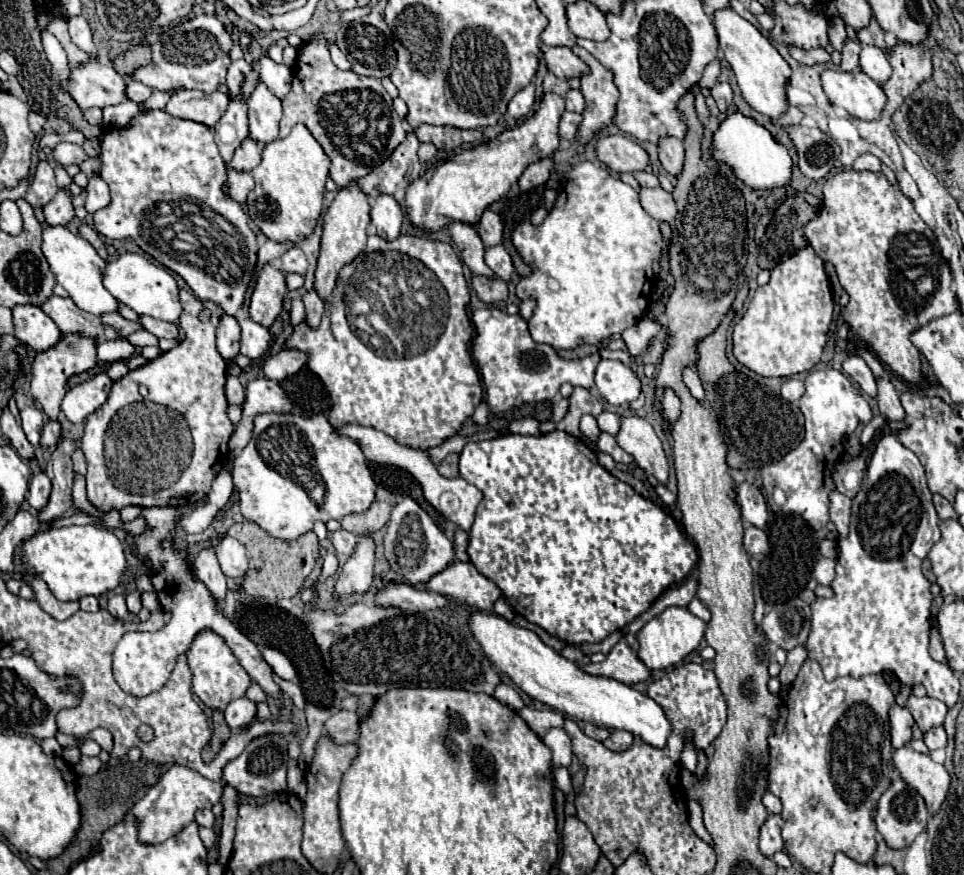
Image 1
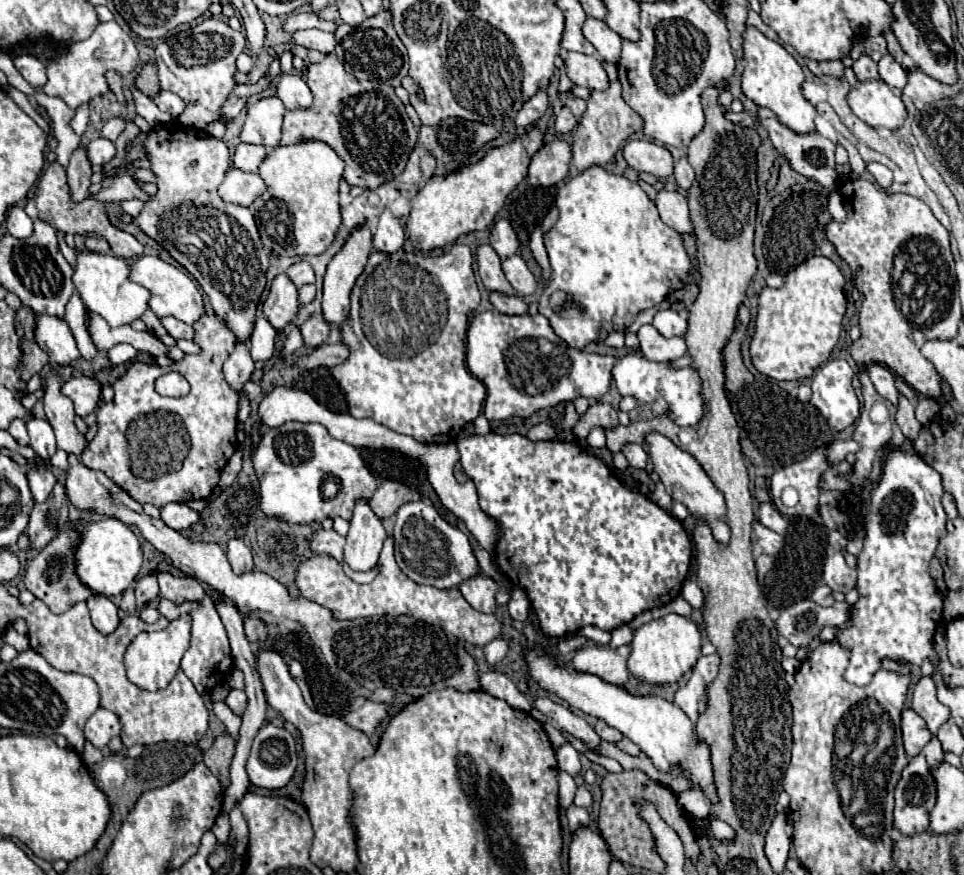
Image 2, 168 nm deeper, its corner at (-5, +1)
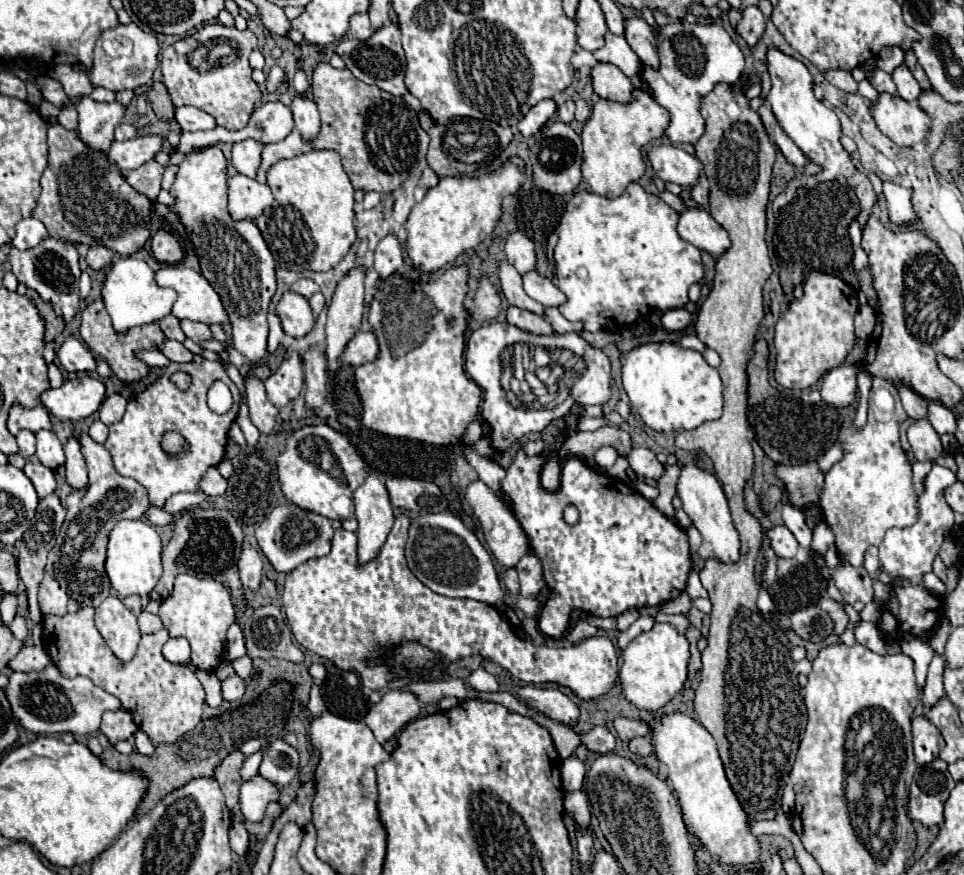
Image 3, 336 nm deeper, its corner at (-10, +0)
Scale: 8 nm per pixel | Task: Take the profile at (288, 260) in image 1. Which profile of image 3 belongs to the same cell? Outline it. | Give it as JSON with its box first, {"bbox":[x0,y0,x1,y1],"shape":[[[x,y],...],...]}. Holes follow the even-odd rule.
{"bbox":[292,278,320,298],"shape":[[[302,278],[302,280],[298,280],[298,282],[292,284],[292,292],[300,294],[300,296],[304,296],[304,298],[310,298],[310,296],[316,294],[318,290],[320,290],[318,284],[316,284],[314,280],[310,280],[310,278]]]}

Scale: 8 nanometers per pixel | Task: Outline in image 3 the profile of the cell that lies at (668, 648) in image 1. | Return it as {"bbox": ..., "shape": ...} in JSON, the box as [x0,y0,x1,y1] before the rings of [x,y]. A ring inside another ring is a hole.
{"bbox":[618,624,688,710],"shape":[[[654,624],[650,632],[642,632],[640,636],[636,636],[622,654],[618,670],[622,696],[640,710],[660,710],[684,688],[688,660],[688,640],[682,634],[678,634],[676,628],[672,628],[672,624]]]}

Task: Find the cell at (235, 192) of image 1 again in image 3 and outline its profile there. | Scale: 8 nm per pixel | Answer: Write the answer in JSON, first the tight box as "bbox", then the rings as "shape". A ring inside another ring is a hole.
{"bbox":[228,174,272,220],"shape":[[[242,174],[228,178],[228,206],[234,220],[256,220],[272,200],[268,184],[258,184],[254,178]]]}

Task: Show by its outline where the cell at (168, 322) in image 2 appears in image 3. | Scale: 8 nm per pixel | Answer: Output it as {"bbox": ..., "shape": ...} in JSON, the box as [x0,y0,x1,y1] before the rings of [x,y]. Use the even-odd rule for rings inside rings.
{"bbox":[180,320,212,342],"shape":[[[180,320],[180,326],[186,334],[186,338],[192,338],[194,342],[202,342],[202,340],[210,340],[212,332],[210,326],[204,322],[192,322],[192,320]]]}

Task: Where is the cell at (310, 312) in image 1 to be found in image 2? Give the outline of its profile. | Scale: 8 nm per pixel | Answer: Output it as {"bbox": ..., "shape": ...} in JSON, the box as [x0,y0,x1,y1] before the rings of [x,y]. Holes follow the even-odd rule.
{"bbox":[301,313,331,347],"shape":[[[315,313],[315,315],[311,315],[311,317],[305,321],[301,333],[303,333],[305,345],[317,347],[317,345],[321,345],[321,343],[329,337],[331,327],[329,327],[329,323],[323,319],[321,313]]]}

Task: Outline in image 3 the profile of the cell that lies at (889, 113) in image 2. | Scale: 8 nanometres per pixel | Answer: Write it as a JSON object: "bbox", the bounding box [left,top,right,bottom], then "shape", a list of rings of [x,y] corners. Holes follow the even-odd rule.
{"bbox":[872,94,932,146],"shape":[[[880,94],[872,106],[872,116],[880,132],[884,132],[898,146],[916,146],[926,142],[926,134],[932,126],[930,116],[916,104],[900,100],[900,96]]]}

